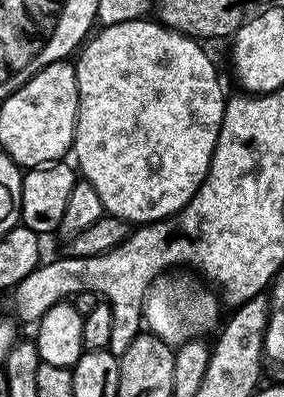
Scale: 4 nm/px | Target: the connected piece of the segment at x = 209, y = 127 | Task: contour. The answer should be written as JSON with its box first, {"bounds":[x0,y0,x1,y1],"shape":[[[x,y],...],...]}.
{"bounds":[73,16,225,224],"shape":[[[147,16],[125,20],[124,23],[103,26],[98,32],[92,33],[86,39],[85,45],[78,51],[74,59],[75,71],[77,72],[77,92],[79,93],[79,115],[75,125],[75,145],[73,158],[79,161],[78,173],[82,181],[91,182],[93,188],[97,188],[97,196],[101,196],[101,204],[104,211],[118,218],[124,218],[129,224],[146,224],[159,222],[163,218],[169,218],[176,214],[199,190],[199,185],[207,179],[211,157],[217,144],[217,136],[223,119],[225,105],[225,93],[219,83],[219,74],[211,63],[211,58],[202,50],[200,43],[188,34],[182,34],[171,30],[158,20],[150,20]]]}

